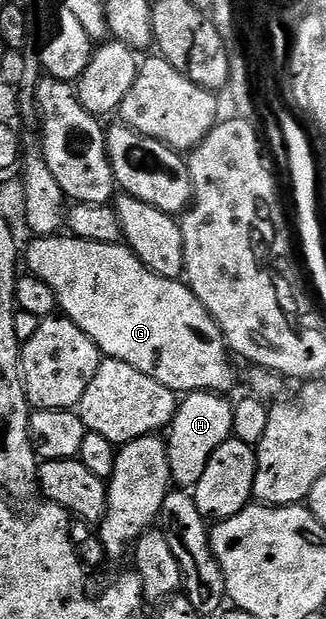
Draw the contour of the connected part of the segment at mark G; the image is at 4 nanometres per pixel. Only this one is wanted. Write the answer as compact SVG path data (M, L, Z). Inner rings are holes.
M70 236L32 237L30 241L31 243L25 246L26 269L30 273L37 275L41 280L45 280L45 284L49 284L49 288L53 288L58 309L62 311L70 322L77 324L77 328L81 328L81 332L85 332L85 336L89 336L89 340L93 340L93 344L97 344L100 355L116 358L125 364L133 364L133 368L137 368L137 372L145 372L145 376L153 376L153 380L165 384L165 388L174 390L180 395L191 394L194 390L231 392L227 390L234 388L235 366L231 363L233 358L229 353L227 341L223 339L221 328L215 323L213 316L209 316L205 304L201 304L201 300L197 300L195 293L187 287L186 281L157 276L157 272L153 272L148 268L131 249L123 244L97 244L96 242Z

